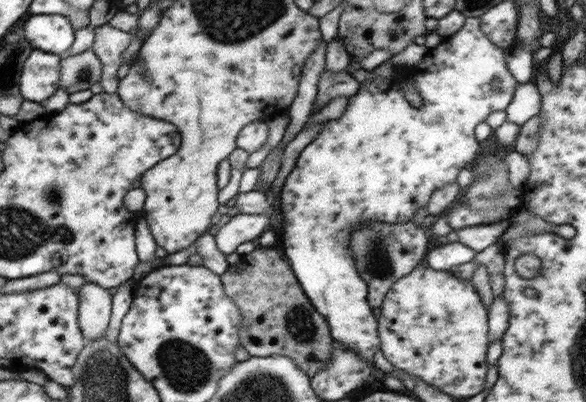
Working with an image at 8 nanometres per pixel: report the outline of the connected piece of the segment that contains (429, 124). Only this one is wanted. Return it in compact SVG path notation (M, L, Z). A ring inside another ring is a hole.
M466 18L465 25L457 33L445 37L439 45L428 50L416 65L395 67L393 73L386 78L380 78L379 69L373 71L377 73L377 77L359 83L358 93L355 96L349 97L346 110L339 118L323 122L323 129L319 131L319 135L301 151L293 171L285 178L285 183L283 184L277 203L281 214L283 214L281 228L283 229L283 234L281 233L281 238L283 249L285 249L285 259L291 264L291 269L295 272L299 285L303 288L312 307L327 321L330 337L345 350L355 351L357 355L363 355L362 359L373 365L373 373L369 375L367 384L375 383L375 381L383 377L380 370L381 359L375 355L381 348L381 341L378 335L378 319L373 314L374 309L368 301L368 285L367 282L361 279L361 275L359 275L357 267L355 267L355 259L353 259L353 253L351 253L351 247L349 247L349 236L359 226L359 221L383 220L387 223L407 223L413 221L413 214L419 208L427 206L433 192L442 188L445 184L457 181L457 176L463 168L472 167L480 159L482 155L479 150L479 142L475 137L475 126L485 121L487 116L493 113L493 111L506 110L513 100L513 95L518 85L515 77L513 77L513 74L507 68L505 50L493 44L481 31L481 18ZM409 81L412 82L423 98L424 103L421 108L416 109L412 107L405 99L403 88Z

